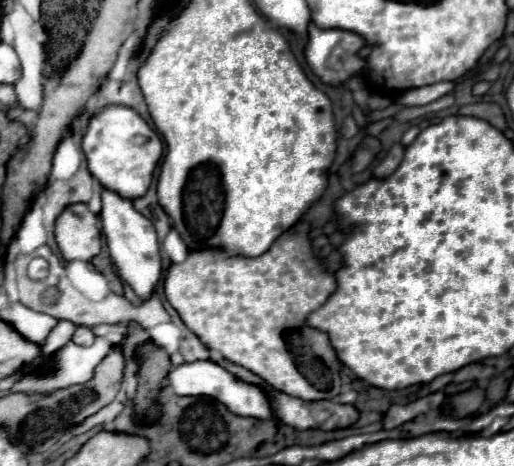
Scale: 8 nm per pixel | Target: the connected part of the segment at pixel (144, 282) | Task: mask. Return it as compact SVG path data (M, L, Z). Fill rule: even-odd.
M102 187L100 197L102 197L102 209L100 209L102 233L106 237L110 257L116 269L120 271L120 277L134 289L134 293L140 299L146 299L146 295L152 295L162 275L162 261L158 253L158 239L156 239L154 225L150 219L146 219L142 213L134 209L130 199L124 199L106 187Z

